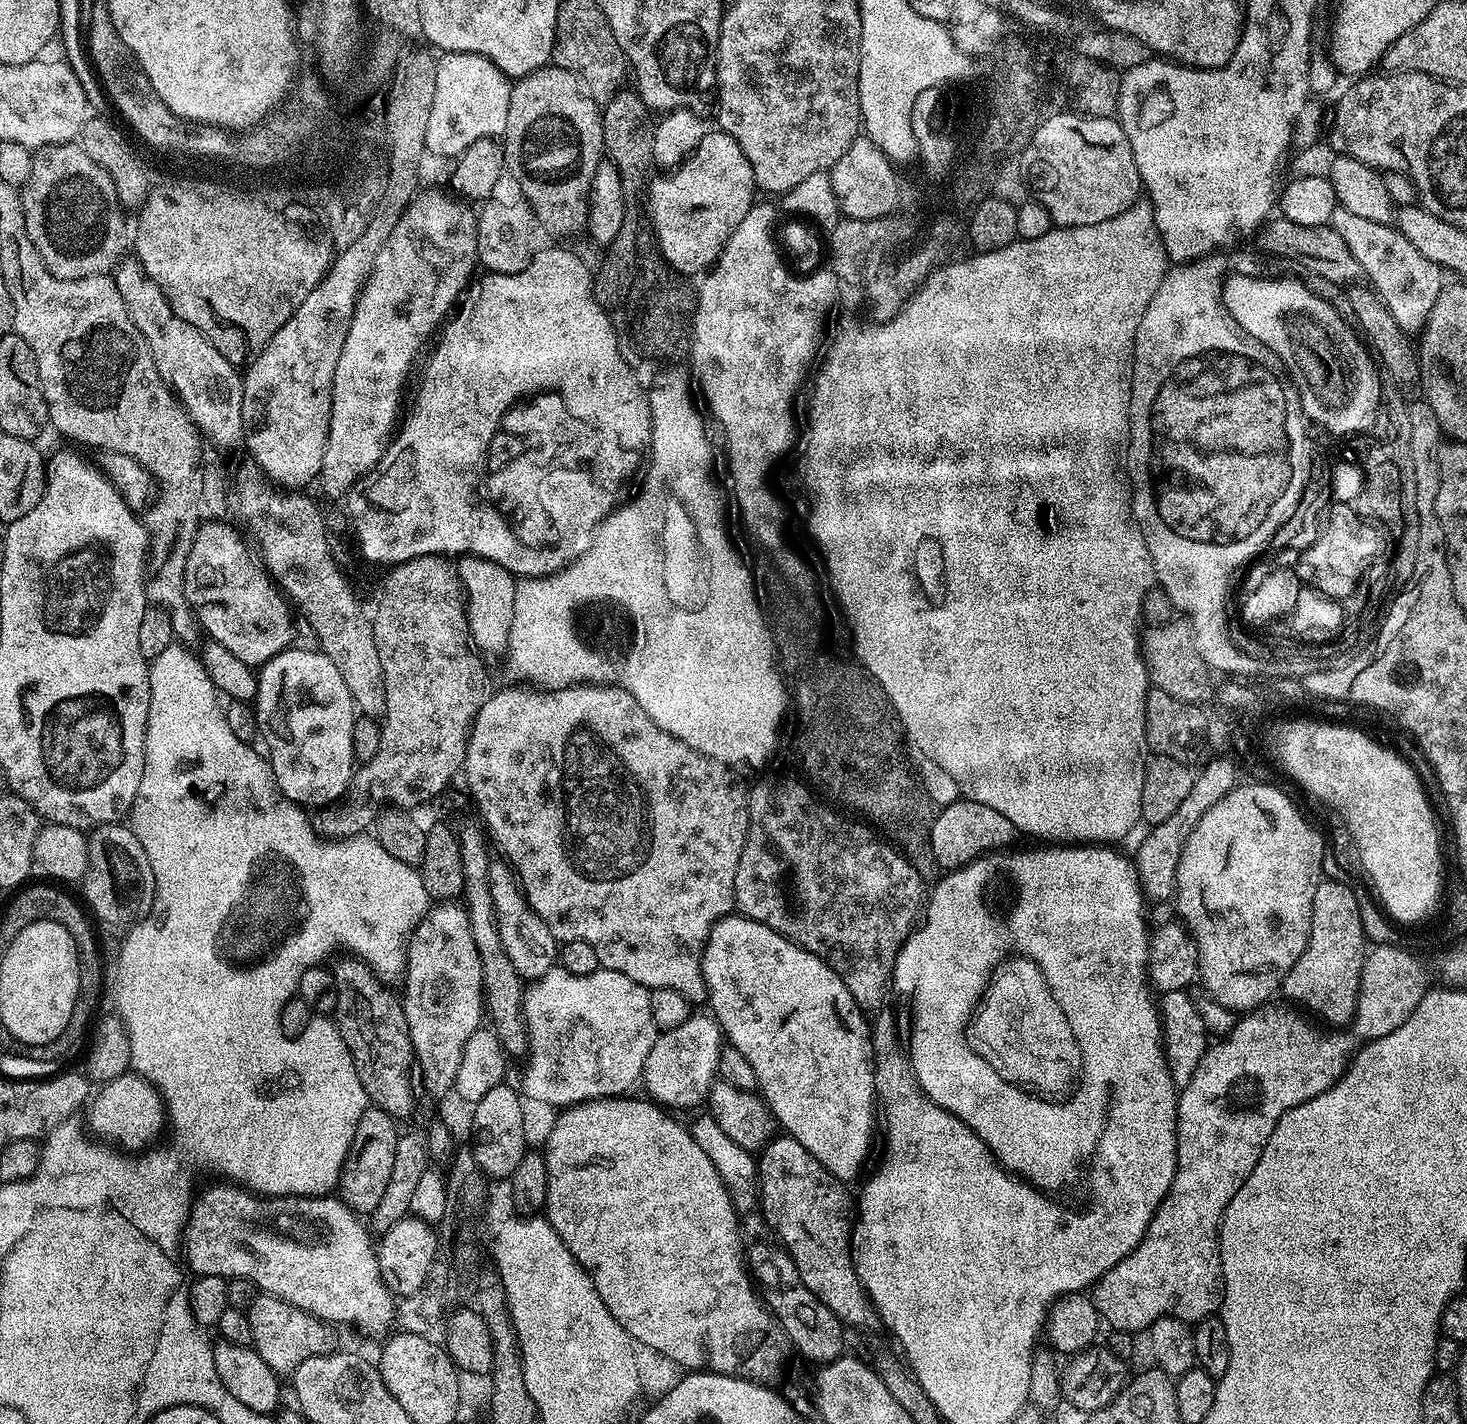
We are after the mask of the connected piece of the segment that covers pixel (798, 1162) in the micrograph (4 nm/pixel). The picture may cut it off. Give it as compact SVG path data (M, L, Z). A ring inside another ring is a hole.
M787 1134L777 1135L775 1138L768 1141L762 1151L758 1156L758 1200L760 1196L760 1208L764 1211L764 1216L769 1220L770 1223L776 1227L776 1232L780 1237L778 1237L779 1243L783 1245L789 1256L791 1256L794 1266L798 1270L798 1274L802 1278L802 1282L806 1282L806 1286L814 1295L818 1297L822 1303L829 1310L834 1313L839 1319L841 1324L847 1326L849 1329L852 1328L868 1328L864 1330L872 1330L877 1327L878 1317L876 1314L876 1307L872 1305L871 1298L868 1297L868 1292L864 1288L864 1284L858 1278L856 1273L856 1267L852 1261L852 1234L850 1231L850 1216L848 1220L848 1211L853 1211L854 1200L848 1197L848 1192L843 1183L837 1180L836 1177L831 1176L825 1168L822 1166L822 1162L818 1162L818 1158L814 1158L814 1154L810 1154L810 1150L806 1150L806 1146L802 1146L802 1142L798 1142L792 1136Z

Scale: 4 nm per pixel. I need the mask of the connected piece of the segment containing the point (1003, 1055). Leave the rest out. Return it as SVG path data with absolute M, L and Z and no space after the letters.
M1005 958L993 970L984 993L981 994L975 1011L972 1013L967 1035L969 1046L978 1055L984 1056L986 1062L1006 1082L1019 1085L1036 1094L1059 1095L1062 1084L1058 1082L1058 1072L1062 1074L1062 1070L1066 1070L1066 1064L1082 1066L1082 1050L1076 1041L1077 1033L1074 1031L1074 1027L1066 1018L1066 1014L1062 1012L1061 1006L1058 1006L1058 1002L1053 998L1046 978L1040 973L1039 966L1027 958Z

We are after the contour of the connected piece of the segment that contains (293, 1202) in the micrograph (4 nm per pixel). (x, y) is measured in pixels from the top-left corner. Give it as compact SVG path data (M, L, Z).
M228 1186L225 1192L216 1192L212 1196L212 1200L208 1200L205 1204L197 1203L191 1209L190 1220L192 1224L192 1237L188 1240L188 1260L186 1264L189 1269L193 1268L196 1276L222 1276L225 1278L233 1278L237 1276L240 1280L249 1280L252 1284L260 1287L261 1293L269 1296L276 1296L280 1300L285 1300L287 1304L298 1306L298 1310L309 1312L311 1316L316 1316L320 1320L326 1320L333 1325L340 1324L357 1324L360 1328L384 1328L387 1324L391 1325L394 1320L394 1297L388 1288L382 1282L382 1276L378 1270L378 1258L372 1241L368 1238L369 1229L360 1225L361 1217L357 1213L352 1212L344 1201L335 1195L326 1196L278 1196L275 1198L261 1198L247 1190L243 1190L238 1186Z

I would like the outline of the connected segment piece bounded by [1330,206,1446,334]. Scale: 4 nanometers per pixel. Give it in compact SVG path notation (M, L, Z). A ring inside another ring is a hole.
M1337 206L1330 226L1338 238L1350 246L1350 254L1354 254L1361 273L1365 277L1368 275L1367 283L1386 302L1398 326L1409 334L1419 333L1427 325L1440 291L1446 286L1445 269L1430 262L1430 258L1425 258L1411 242L1406 242L1406 238L1392 224L1370 222L1370 218L1361 218L1351 210Z

